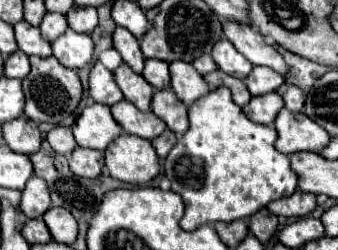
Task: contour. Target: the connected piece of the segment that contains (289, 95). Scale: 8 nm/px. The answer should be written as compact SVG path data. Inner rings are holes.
M286 82L286 84L282 84L282 86L278 88L278 94L284 98L288 110L292 110L292 112L302 112L302 108L304 108L304 94L302 94L302 90L300 90L298 86Z

